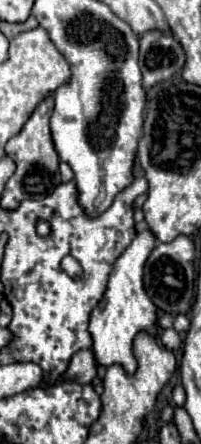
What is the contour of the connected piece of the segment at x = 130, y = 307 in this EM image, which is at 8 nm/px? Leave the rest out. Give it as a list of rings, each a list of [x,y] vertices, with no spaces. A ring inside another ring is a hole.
[[[148,229],[136,235],[136,239],[130,243],[130,247],[114,263],[114,273],[110,275],[104,299],[96,305],[96,309],[90,315],[88,331],[94,339],[92,353],[94,353],[96,363],[102,367],[120,365],[120,367],[124,367],[124,371],[128,375],[132,375],[136,371],[136,357],[132,353],[134,337],[140,331],[146,331],[152,337],[156,337],[156,333],[158,333],[158,327],[156,327],[158,313],[156,313],[154,303],[146,297],[144,285],[142,285],[144,263],[146,263],[150,251],[154,249],[154,245],[156,245],[156,239]]]

